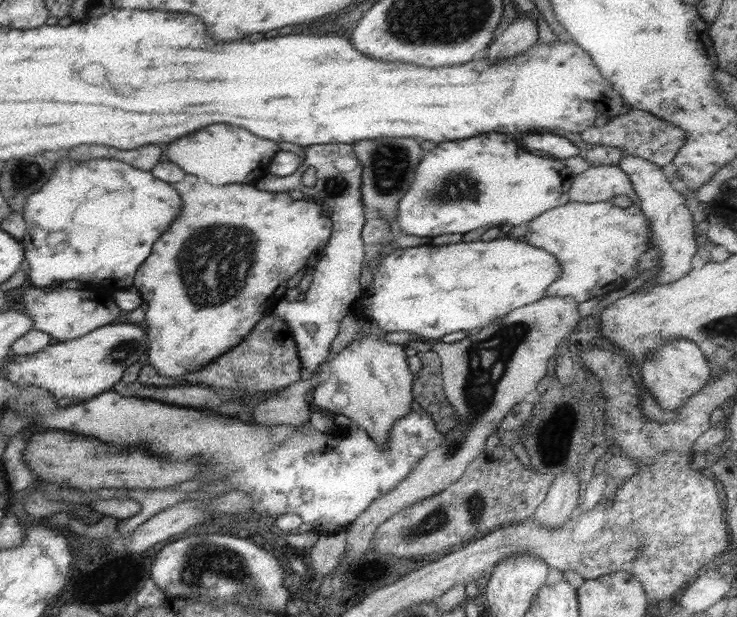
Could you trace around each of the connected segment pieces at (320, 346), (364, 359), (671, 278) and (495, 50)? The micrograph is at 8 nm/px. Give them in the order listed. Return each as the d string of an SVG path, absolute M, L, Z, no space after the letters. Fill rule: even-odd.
M332 143L322 146L306 148L306 157L300 163L298 170L288 178L276 178L272 174L260 178L256 188L270 192L302 192L305 198L320 200L332 220L332 234L324 250L320 252L319 261L313 267L314 275L310 287L305 292L305 299L286 301L284 298L276 304L270 313L280 315L288 327L301 360L303 368L314 374L323 367L331 350L334 339L340 334L340 323L348 314L353 314L356 301L362 297L360 288L361 271L364 269L364 247L361 232L365 225L365 205L362 201L362 165L355 155L352 144ZM308 168L316 170L316 183L313 187L306 187L302 183L302 173Z
M355 316L356 323L362 327L360 336L334 359L326 364L327 376L314 390L313 403L320 408L344 414L354 420L376 444L384 448L390 438L392 426L404 418L415 406L413 400L414 376L410 372L404 346L389 344L384 340L388 332L380 330L370 318Z
M625 154L618 162L620 167L630 178L634 186L636 196L640 198L639 205L642 215L646 216L650 230L652 230L652 248L660 253L660 264L662 269L654 276L654 284L672 284L686 276L690 269L690 260L698 252L698 244L695 239L693 216L686 207L685 201L688 194L679 194L672 188L668 169L657 164L652 164L640 156Z
M528 15L526 18L518 17L512 21L502 35L489 46L486 60L507 60L508 57L520 55L539 42L536 19L536 15Z

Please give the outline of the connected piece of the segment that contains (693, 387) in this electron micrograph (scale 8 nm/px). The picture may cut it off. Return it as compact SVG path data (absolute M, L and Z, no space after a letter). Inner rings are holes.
M672 339L670 343L664 343L659 350L650 352L644 360L642 376L643 385L658 404L666 410L674 411L712 379L707 358L699 350L698 344L688 339Z

